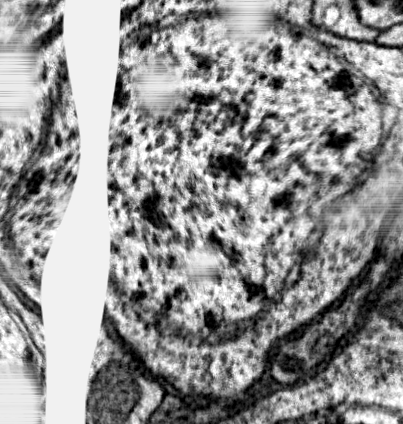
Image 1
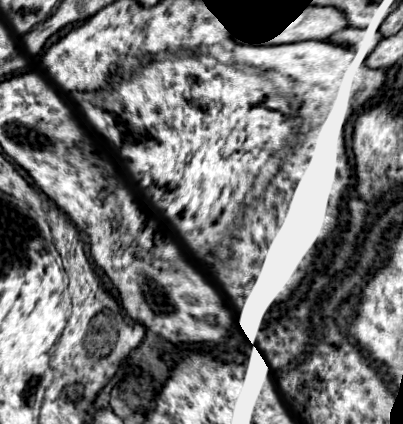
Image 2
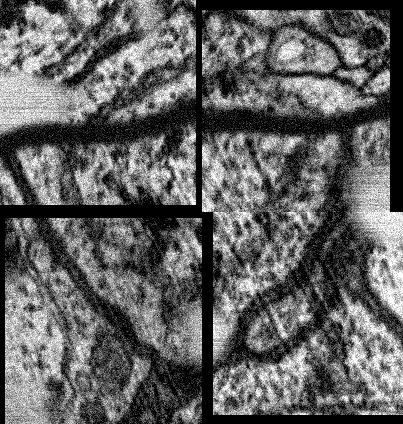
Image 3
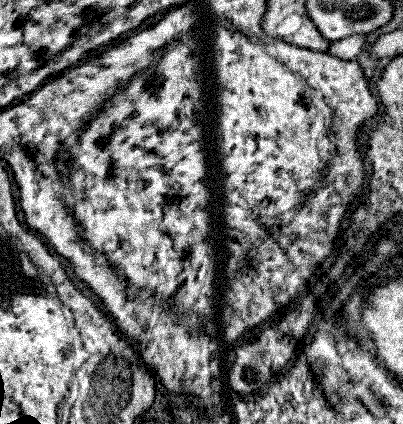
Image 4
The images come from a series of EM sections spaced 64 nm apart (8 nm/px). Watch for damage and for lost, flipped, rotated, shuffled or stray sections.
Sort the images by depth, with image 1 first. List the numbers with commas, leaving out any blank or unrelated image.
1, 4, 3, 2

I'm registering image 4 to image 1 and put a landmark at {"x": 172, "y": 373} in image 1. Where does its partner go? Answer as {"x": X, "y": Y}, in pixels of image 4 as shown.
{"x": 162, "y": 378}

